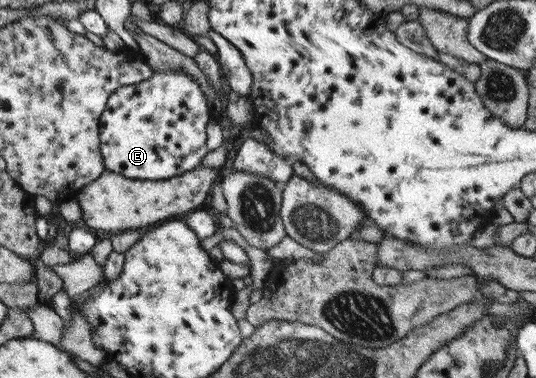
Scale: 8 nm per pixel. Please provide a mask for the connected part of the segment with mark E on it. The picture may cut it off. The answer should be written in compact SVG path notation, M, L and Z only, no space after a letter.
M157 70L147 80L117 89L98 122L105 168L137 180L167 180L192 171L207 156L205 128L213 114L199 83L184 70Z

